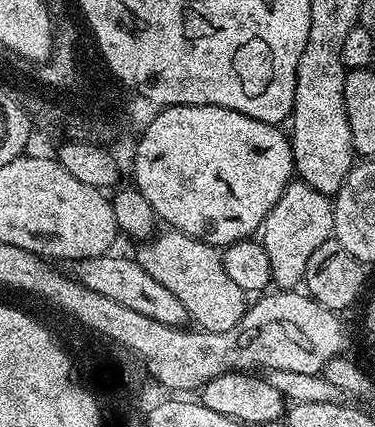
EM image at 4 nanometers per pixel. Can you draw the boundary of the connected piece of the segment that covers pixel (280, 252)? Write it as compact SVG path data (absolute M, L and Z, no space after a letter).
M292 180L286 191L273 203L273 211L263 220L261 240L265 255L269 255L271 280L279 291L295 291L303 285L303 276L307 274L309 258L321 243L332 240L335 232L332 198L321 191L313 191L304 181Z

